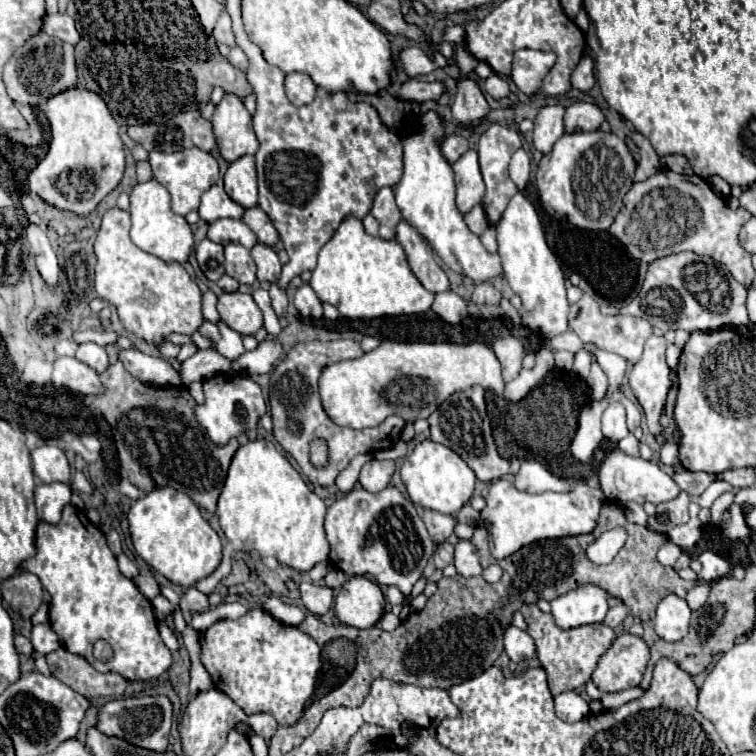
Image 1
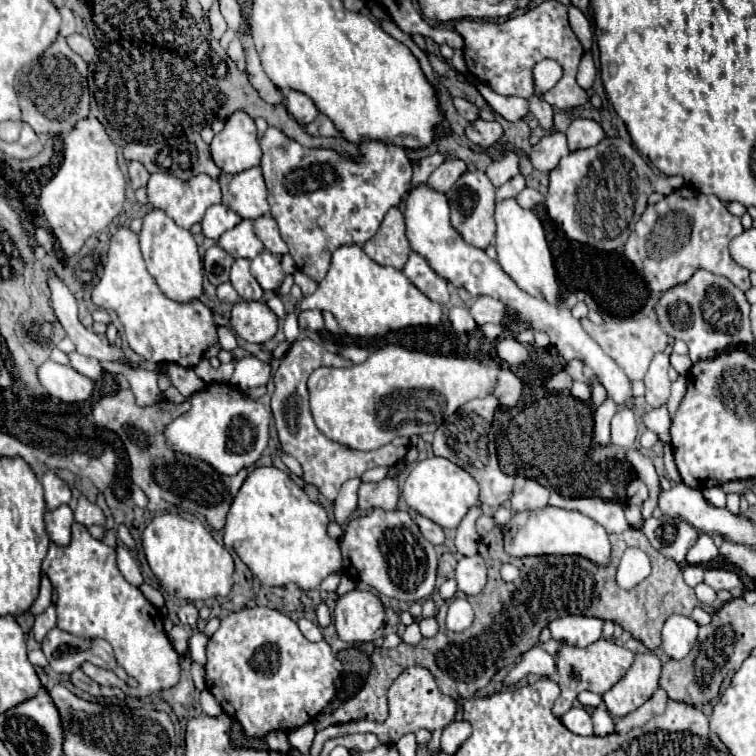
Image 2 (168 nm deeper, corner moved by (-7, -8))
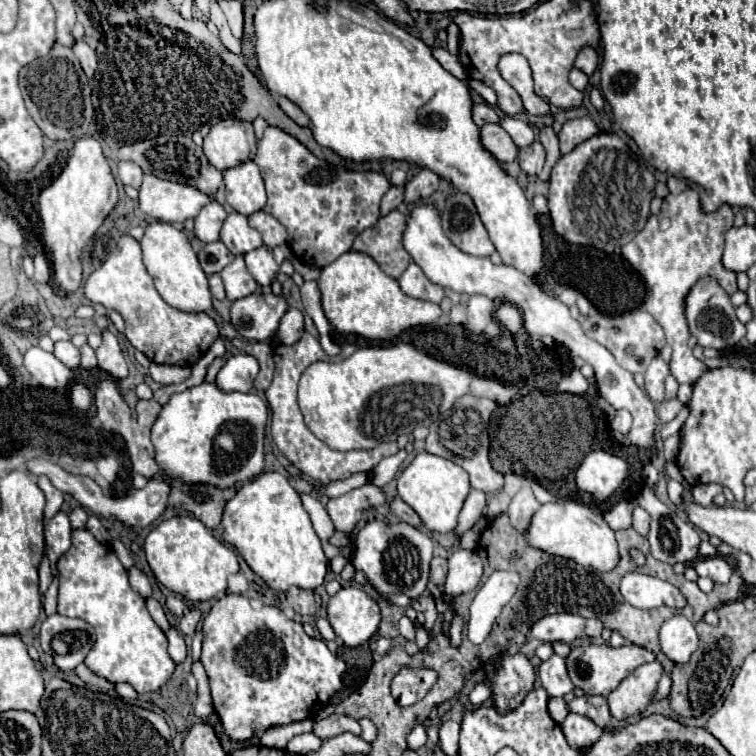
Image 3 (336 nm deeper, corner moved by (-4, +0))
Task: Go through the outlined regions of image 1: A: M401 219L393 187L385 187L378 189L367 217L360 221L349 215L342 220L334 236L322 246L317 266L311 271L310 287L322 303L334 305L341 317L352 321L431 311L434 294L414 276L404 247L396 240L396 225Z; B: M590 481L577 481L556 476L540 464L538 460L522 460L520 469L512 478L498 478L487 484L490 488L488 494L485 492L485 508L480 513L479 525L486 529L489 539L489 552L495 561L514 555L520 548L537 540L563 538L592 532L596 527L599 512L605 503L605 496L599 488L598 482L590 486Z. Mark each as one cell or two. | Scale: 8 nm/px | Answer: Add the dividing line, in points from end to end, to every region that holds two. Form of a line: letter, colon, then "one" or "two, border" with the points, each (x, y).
A: two, border (361, 220), (363, 227), (373, 235), (395, 239)
B: two, border (511, 479), (520, 490), (533, 493), (546, 490), (557, 492), (569, 491), (572, 483)

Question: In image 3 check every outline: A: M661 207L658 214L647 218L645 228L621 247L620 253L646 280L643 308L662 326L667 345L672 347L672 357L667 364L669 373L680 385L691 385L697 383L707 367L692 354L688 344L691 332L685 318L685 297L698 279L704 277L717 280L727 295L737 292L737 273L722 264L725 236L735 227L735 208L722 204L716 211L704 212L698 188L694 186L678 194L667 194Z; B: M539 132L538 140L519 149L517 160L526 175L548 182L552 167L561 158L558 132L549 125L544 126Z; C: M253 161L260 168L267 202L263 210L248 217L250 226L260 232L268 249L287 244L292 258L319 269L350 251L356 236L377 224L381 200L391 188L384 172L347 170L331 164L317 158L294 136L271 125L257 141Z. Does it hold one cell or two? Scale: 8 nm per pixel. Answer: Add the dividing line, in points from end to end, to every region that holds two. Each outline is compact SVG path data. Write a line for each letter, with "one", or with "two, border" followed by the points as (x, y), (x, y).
A: one
B: two, border (539, 139), (546, 155), (542, 169), (536, 177)
C: two, border (263, 210), (269, 213), (285, 229), (287, 243)

